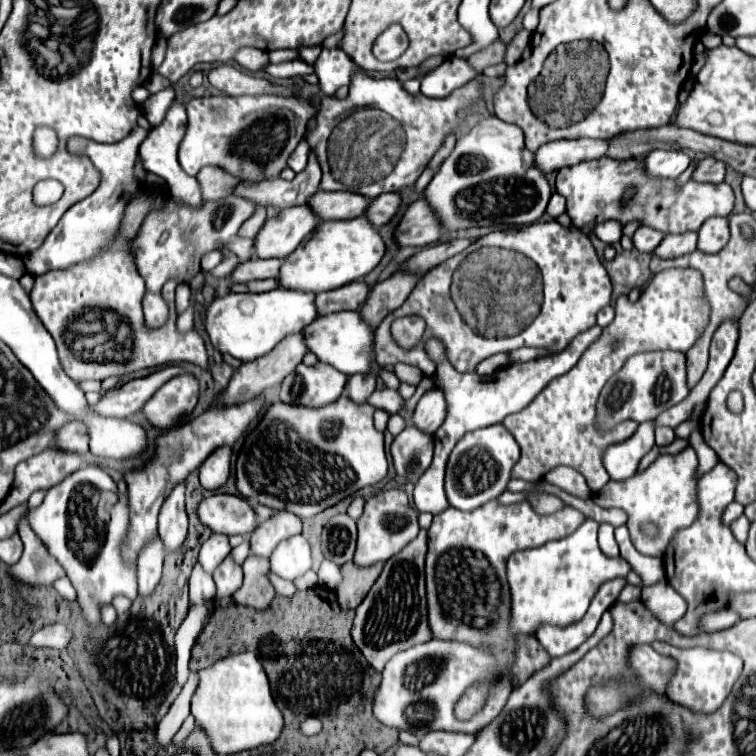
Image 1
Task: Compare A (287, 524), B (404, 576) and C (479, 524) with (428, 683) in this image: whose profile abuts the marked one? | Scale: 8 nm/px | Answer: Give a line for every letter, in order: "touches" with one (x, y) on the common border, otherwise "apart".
A: apart
B: touches (404, 649)
C: touches (463, 642)

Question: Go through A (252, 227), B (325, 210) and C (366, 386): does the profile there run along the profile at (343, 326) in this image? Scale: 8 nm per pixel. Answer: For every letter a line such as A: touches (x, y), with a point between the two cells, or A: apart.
A: apart
B: apart
C: touches (360, 373)

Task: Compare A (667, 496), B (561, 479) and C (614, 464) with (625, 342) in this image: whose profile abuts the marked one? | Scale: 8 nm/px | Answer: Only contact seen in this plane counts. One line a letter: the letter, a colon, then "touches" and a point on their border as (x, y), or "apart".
A: touches (601, 488)
B: touches (573, 469)
C: touches (611, 445)

